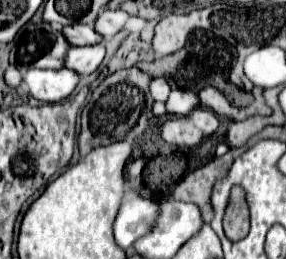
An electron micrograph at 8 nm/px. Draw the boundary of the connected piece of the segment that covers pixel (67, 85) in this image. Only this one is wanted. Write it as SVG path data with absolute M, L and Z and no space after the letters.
M28 69L22 75L22 85L30 93L30 97L44 103L56 103L66 99L74 91L78 81L80 75L70 69Z

